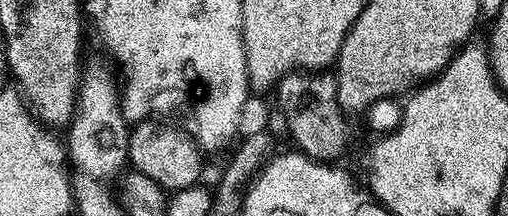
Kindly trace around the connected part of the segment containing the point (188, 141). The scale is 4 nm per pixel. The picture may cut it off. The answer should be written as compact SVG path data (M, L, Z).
M138 121L129 132L127 162L136 173L151 176L166 192L198 185L202 147L188 129L168 126L165 122Z

